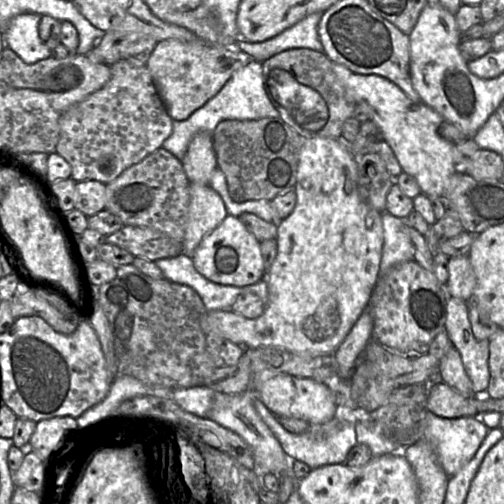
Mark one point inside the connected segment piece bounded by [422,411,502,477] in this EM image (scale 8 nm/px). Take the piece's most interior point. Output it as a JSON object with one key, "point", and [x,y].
{"point":[455,441]}

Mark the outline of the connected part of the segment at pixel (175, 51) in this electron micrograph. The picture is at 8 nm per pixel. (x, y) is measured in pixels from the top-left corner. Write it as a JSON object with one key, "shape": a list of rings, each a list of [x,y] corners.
{"shape":[[[176,40],[159,41],[146,67],[172,121],[186,120],[194,111],[213,98],[240,68],[255,61],[238,47],[209,44],[183,44]]]}

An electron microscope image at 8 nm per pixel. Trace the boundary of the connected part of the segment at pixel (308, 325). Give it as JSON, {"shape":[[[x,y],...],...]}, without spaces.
{"shape":[[[308,138],[304,140],[300,150],[296,183],[296,205],[292,213],[277,225],[277,255],[267,273],[268,302],[263,314],[256,319],[248,319],[228,310],[211,310],[205,313],[201,319],[201,327],[205,334],[213,331],[244,348],[255,349],[273,347],[289,352],[308,355],[322,356],[331,355],[346,338],[355,325],[364,309],[370,302],[372,291],[379,279],[379,269],[383,248],[382,213],[376,211],[360,198],[357,187],[357,156],[353,155],[349,145],[341,139],[332,138]]]}

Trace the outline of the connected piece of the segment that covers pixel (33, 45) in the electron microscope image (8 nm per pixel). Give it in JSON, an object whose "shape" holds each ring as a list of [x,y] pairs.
{"shape":[[[38,14],[17,15],[4,33],[5,47],[16,53],[26,64],[52,57],[52,51],[39,38],[40,20],[41,15]]]}

